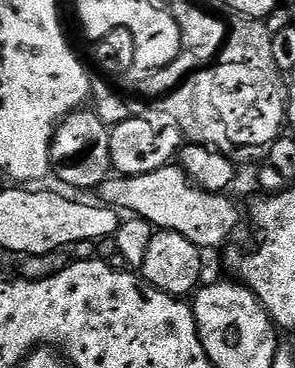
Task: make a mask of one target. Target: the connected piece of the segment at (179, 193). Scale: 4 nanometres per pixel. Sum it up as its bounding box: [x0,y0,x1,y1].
[98,164,240,248]

